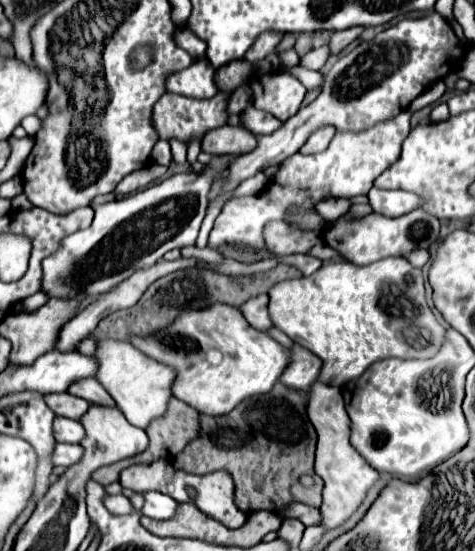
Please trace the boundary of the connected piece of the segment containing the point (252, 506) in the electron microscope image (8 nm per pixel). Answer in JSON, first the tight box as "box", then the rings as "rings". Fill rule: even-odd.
{"box":[173,382,323,514],"rings":[[[279,382],[271,392],[243,400],[231,414],[223,414],[223,416],[199,414],[199,436],[191,440],[191,444],[187,444],[187,448],[183,448],[179,456],[175,456],[173,466],[189,474],[209,474],[215,470],[229,472],[235,480],[235,506],[245,514],[257,510],[275,512],[275,508],[281,510],[291,502],[301,502],[319,508],[323,480],[313,472],[317,434],[307,418],[305,404],[307,404],[307,392],[287,388],[285,384]],[[303,474],[309,474],[313,478],[313,486],[307,488],[299,482]]]}

